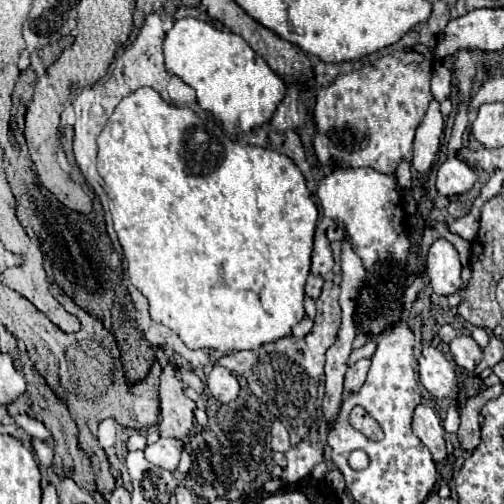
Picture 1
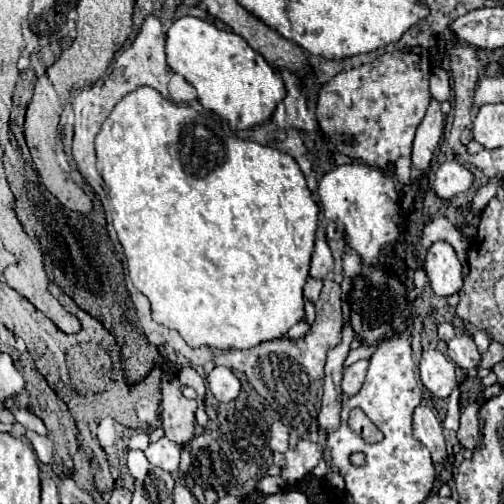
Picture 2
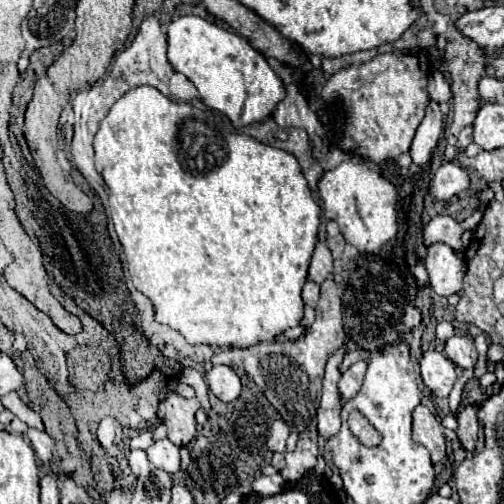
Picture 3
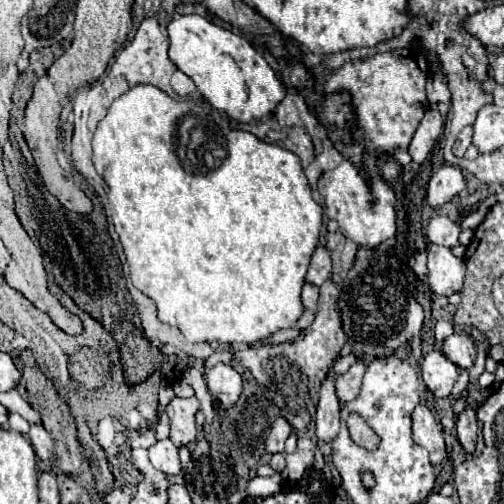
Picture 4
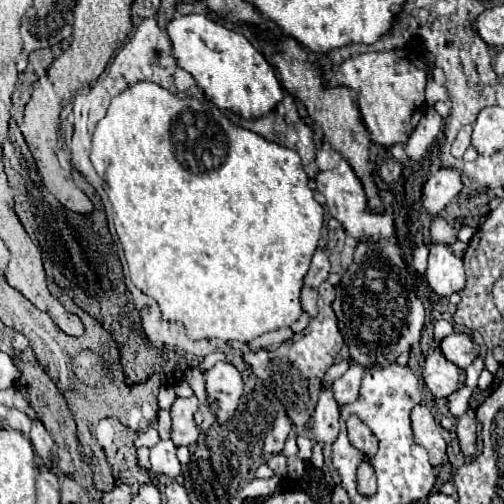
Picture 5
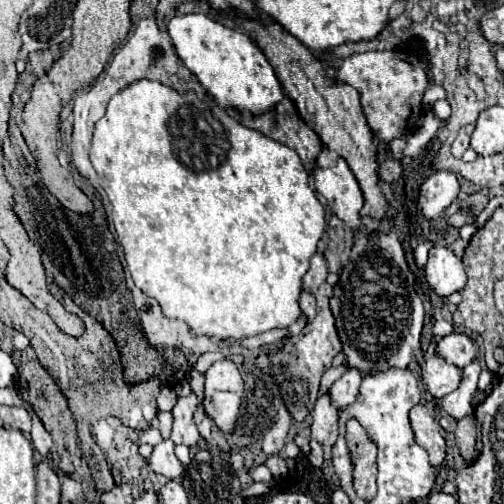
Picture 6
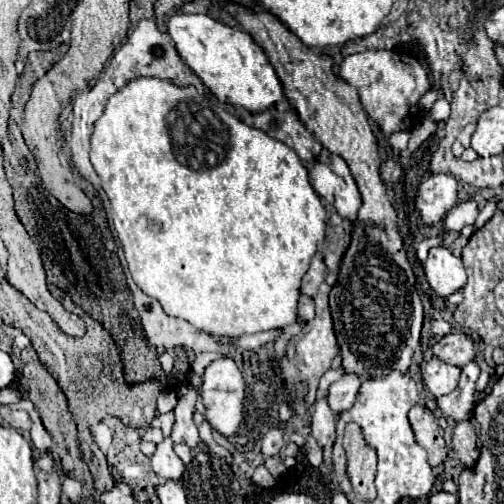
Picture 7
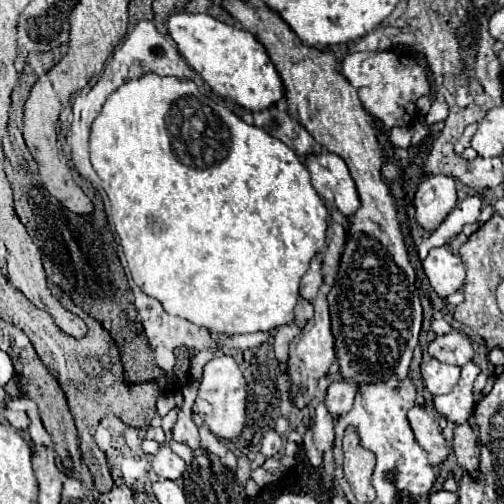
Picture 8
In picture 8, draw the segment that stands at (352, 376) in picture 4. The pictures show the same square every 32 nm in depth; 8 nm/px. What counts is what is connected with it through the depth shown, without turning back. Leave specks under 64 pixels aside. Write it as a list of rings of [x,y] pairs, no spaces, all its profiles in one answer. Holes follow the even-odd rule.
[[[340,378],[340,380],[332,382],[328,386],[328,394],[326,394],[326,406],[328,406],[330,414],[334,418],[340,418],[346,412],[350,412],[356,392],[358,392],[356,380],[344,380],[344,378]]]

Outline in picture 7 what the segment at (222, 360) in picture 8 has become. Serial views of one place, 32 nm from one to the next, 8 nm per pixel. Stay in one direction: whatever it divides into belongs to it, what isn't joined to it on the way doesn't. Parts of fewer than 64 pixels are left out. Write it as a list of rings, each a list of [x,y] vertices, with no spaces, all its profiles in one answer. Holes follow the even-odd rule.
[[[218,358],[214,360],[206,372],[204,372],[204,384],[200,388],[200,398],[196,402],[196,410],[204,414],[204,418],[212,424],[214,430],[218,430],[224,436],[236,434],[240,422],[242,422],[242,402],[244,402],[244,378],[234,364],[232,358]]]

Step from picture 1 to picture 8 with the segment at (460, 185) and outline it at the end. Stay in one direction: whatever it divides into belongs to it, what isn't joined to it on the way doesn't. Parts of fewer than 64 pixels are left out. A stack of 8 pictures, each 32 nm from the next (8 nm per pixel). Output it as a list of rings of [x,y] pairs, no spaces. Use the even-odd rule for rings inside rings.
[[[428,176],[416,190],[416,220],[426,230],[436,230],[456,206],[456,180],[452,176]]]

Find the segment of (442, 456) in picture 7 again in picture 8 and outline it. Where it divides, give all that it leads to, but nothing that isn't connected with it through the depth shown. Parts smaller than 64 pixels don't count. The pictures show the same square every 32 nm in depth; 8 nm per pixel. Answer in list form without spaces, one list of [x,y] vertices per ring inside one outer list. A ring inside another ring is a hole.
[[[414,406],[408,412],[408,422],[414,430],[416,442],[428,452],[430,466],[442,464],[450,454],[450,446],[446,444],[446,440],[442,436],[442,428],[440,428],[438,420],[432,418],[422,406]]]

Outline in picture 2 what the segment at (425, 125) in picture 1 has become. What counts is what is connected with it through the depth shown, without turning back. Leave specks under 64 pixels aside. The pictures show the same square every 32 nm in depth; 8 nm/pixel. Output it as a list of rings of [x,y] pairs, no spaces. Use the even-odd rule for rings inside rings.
[[[432,100],[424,120],[420,122],[420,126],[416,130],[416,138],[414,138],[414,146],[412,146],[412,164],[418,170],[428,170],[428,166],[434,158],[434,152],[440,144],[442,132],[444,132],[444,116],[440,112],[440,102]]]

